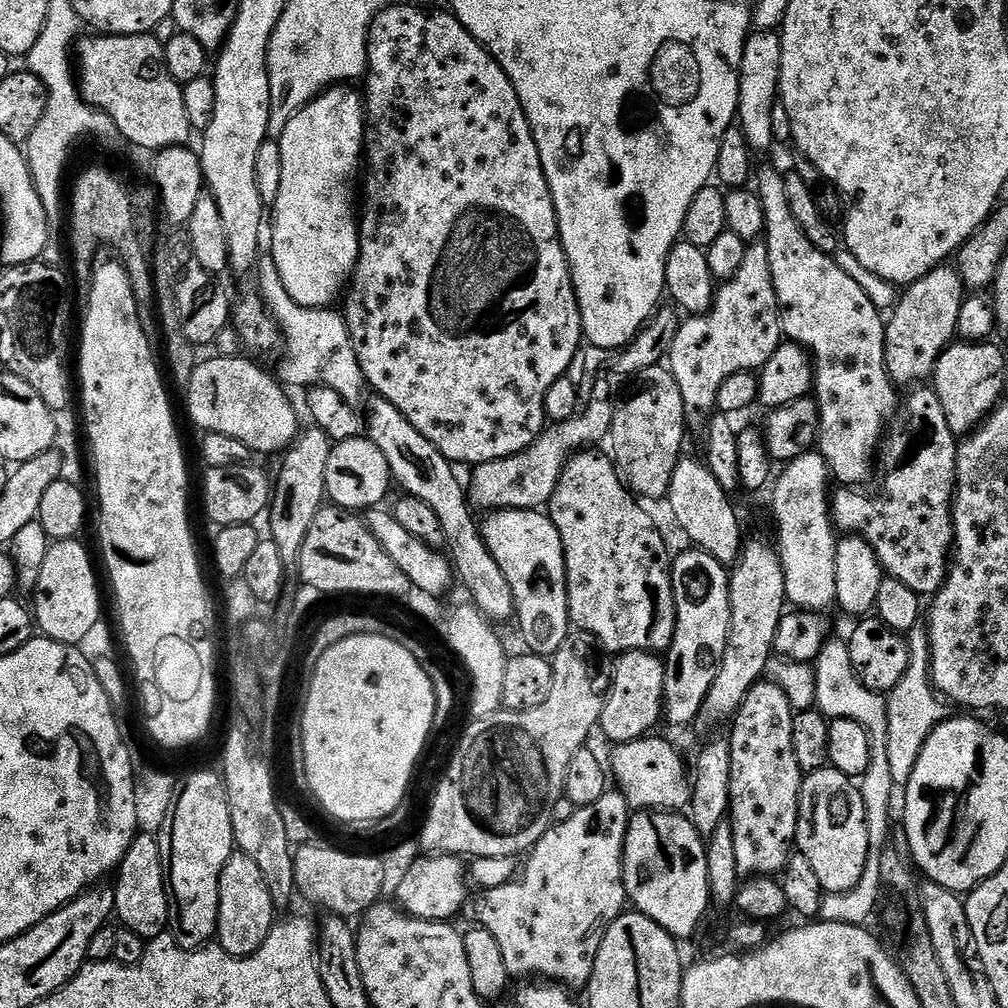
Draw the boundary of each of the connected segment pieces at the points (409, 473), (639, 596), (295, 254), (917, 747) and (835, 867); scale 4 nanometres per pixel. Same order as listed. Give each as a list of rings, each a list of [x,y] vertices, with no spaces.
[[[369,395],[368,420],[366,416],[367,439],[382,450],[382,458],[386,465],[386,472],[404,487],[403,491],[409,496],[418,498],[434,510],[434,518],[442,526],[444,543],[450,563],[454,569],[457,581],[464,583],[468,591],[467,599],[471,601],[481,615],[489,621],[496,620],[511,621],[514,616],[514,605],[512,603],[512,591],[506,582],[506,574],[494,562],[492,552],[484,545],[484,538],[478,531],[476,522],[472,522],[472,512],[468,509],[468,500],[456,481],[453,465],[444,456],[440,455],[435,446],[414,430],[404,415],[383,396]]]
[[[580,450],[569,455],[565,459],[559,477],[554,485],[554,491],[550,497],[550,519],[552,525],[558,530],[561,546],[564,548],[564,571],[566,573],[566,589],[568,600],[568,619],[573,625],[576,624],[581,633],[590,635],[595,643],[609,655],[615,656],[623,652],[644,650],[651,652],[664,652],[670,644],[671,629],[675,626],[675,618],[672,612],[672,596],[669,588],[669,569],[666,567],[666,560],[660,553],[660,536],[652,529],[652,520],[636,505],[637,497],[629,493],[628,489],[620,480],[616,468],[607,455],[592,450]]]
[[[328,86],[319,93],[317,100],[309,99],[301,112],[296,112],[288,120],[288,125],[280,132],[280,181],[276,184],[276,197],[272,200],[272,253],[270,259],[286,294],[295,304],[300,304],[303,308],[327,308],[335,305],[336,295],[345,291],[349,283],[348,275],[352,272],[352,267],[358,264],[358,220],[354,215],[354,200],[348,197],[348,183],[352,180],[352,171],[362,160],[362,137],[364,135],[364,125],[366,123],[365,113],[362,111],[362,100],[351,92],[348,86]]]
[[[928,656],[911,657],[908,668],[902,677],[891,689],[886,700],[886,712],[882,714],[884,719],[884,761],[889,767],[890,778],[893,787],[903,788],[908,784],[910,774],[913,773],[914,762],[924,745],[925,739],[933,731],[936,725],[949,719],[952,714],[951,707],[942,701],[930,685],[930,673],[928,671]]]
[[[831,766],[821,772],[812,772],[803,777],[800,785],[800,806],[796,818],[795,847],[803,855],[818,878],[825,893],[851,893],[863,877],[868,856],[866,806],[861,789],[853,781]]]

